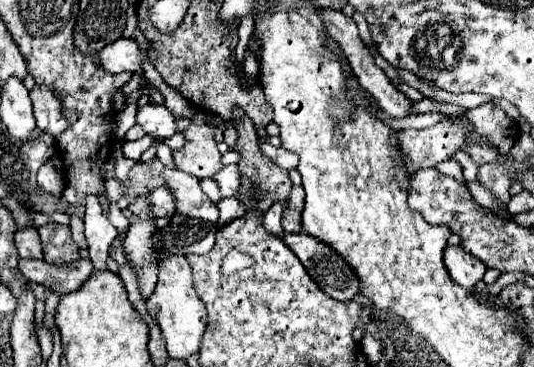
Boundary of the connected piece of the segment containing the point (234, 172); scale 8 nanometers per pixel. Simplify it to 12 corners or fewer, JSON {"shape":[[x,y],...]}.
{"shape":[[236,164],[224,166],[214,176],[222,198],[240,190]]}

